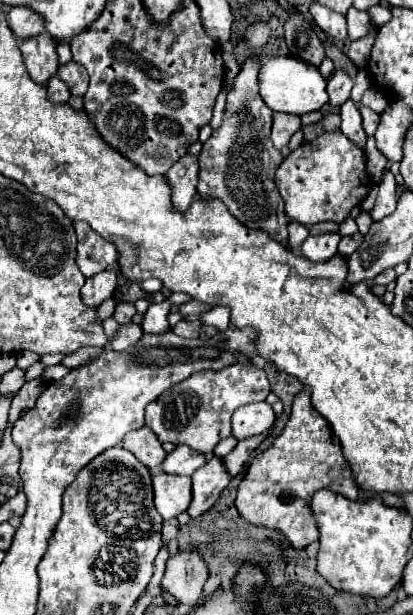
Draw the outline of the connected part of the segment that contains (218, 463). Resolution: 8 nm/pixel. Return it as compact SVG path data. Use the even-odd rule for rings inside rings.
M214 456L212 460L208 460L192 476L192 502L190 502L188 514L192 518L196 518L200 514L204 514L206 510L210 510L214 506L214 502L218 500L220 492L230 484L230 480L232 480L232 476L228 476L228 472L226 472L224 458Z

